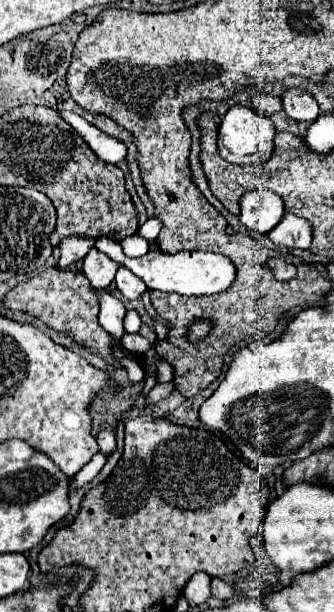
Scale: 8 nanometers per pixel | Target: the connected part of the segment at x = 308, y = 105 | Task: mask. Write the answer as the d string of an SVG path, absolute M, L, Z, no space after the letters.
M288 89L282 95L282 105L284 113L294 121L314 121L314 117L318 117L316 99L302 89Z

